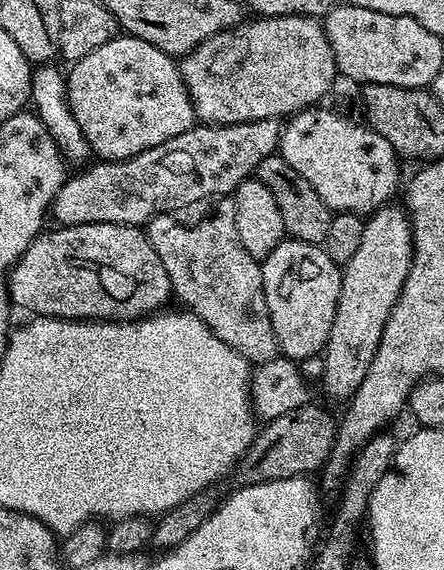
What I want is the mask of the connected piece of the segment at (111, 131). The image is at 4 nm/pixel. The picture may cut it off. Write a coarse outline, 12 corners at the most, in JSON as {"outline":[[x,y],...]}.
{"outline":[[119,36],[69,67],[99,159],[196,125],[179,63]]}

